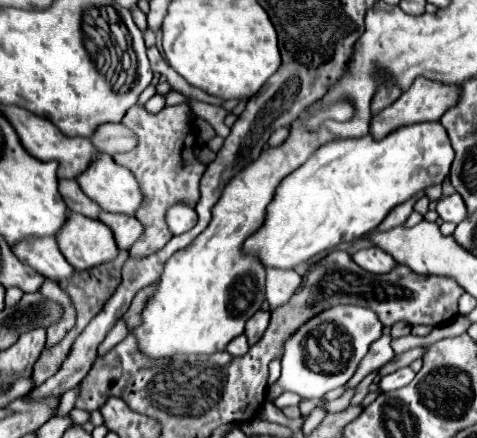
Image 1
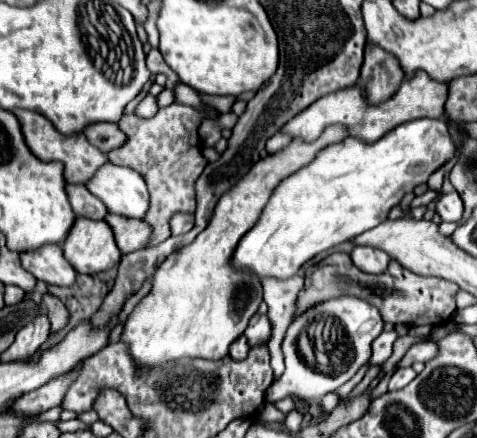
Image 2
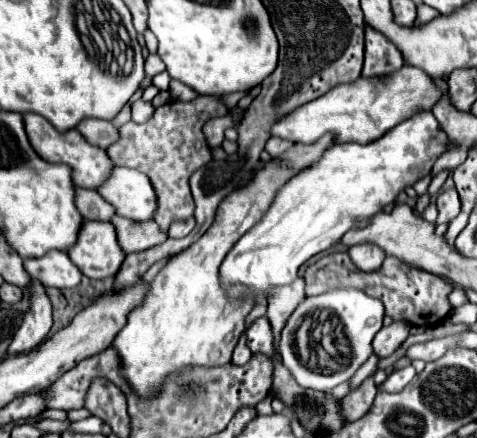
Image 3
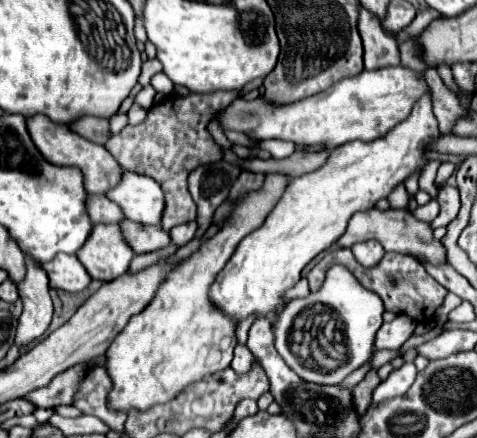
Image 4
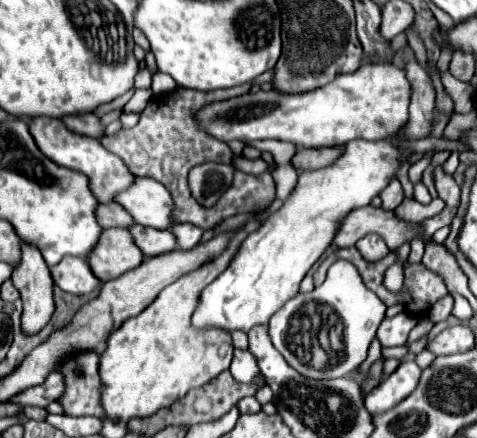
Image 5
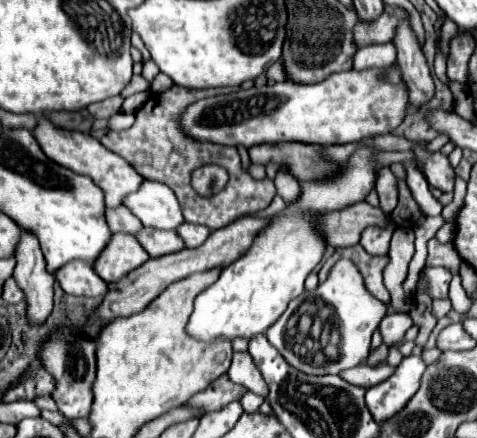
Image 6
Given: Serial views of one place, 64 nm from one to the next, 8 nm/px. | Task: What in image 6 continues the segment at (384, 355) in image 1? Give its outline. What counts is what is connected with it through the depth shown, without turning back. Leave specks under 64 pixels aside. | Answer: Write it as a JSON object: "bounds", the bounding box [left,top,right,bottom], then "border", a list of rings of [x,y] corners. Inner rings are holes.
{"bounds":[380,312,412,346],"border":[[[394,312],[394,314],[386,314],[380,322],[380,334],[384,338],[384,342],[390,346],[390,344],[396,344],[404,338],[406,330],[412,326],[412,318],[404,312]]]}

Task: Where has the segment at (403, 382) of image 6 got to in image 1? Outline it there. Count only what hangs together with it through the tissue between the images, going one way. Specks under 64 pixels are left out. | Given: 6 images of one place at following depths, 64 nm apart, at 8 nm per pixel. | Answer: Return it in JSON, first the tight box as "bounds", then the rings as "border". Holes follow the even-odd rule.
{"bounds":[378,368,416,390],"border":[[[402,368],[402,370],[396,370],[394,374],[384,376],[378,386],[380,386],[382,390],[398,390],[398,388],[410,384],[410,382],[414,380],[414,376],[416,376],[416,372],[414,372],[412,368]]]}

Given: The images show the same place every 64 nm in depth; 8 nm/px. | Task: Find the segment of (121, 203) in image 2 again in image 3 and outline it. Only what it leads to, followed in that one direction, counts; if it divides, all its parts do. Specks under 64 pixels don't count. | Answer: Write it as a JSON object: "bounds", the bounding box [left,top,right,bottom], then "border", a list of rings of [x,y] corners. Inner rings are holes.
{"bounds":[98,166,156,222],"border":[[[116,166],[108,184],[102,184],[98,192],[116,208],[116,214],[124,218],[144,222],[152,220],[156,212],[156,190],[150,178],[136,170]]]}

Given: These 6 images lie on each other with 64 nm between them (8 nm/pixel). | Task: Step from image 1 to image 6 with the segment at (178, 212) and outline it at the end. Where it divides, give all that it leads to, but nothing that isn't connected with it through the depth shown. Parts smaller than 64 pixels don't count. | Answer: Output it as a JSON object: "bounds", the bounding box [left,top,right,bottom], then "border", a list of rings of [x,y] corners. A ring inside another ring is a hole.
{"bounds":[176,222,210,248],"border":[[[188,222],[182,224],[176,232],[182,236],[182,240],[188,248],[198,248],[210,236],[210,228],[200,226],[200,224],[188,224]]]}

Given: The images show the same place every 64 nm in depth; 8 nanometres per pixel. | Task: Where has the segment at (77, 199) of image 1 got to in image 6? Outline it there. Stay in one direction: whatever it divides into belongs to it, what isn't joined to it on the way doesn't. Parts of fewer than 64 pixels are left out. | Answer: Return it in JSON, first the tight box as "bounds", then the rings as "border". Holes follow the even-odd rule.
{"bounds":[106,206,144,236],"border":[[[120,206],[116,210],[106,210],[106,216],[108,216],[108,224],[112,232],[126,232],[136,236],[144,228],[140,220],[136,220],[136,216],[126,206]]]}

